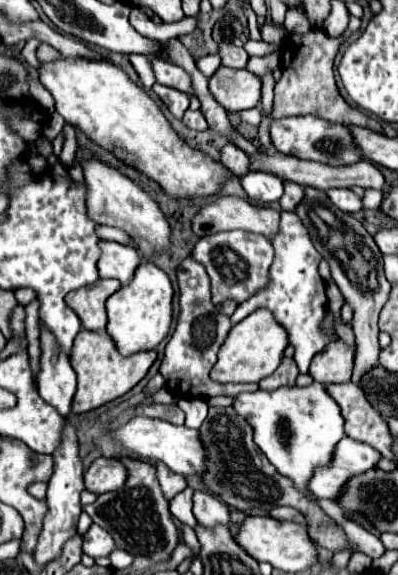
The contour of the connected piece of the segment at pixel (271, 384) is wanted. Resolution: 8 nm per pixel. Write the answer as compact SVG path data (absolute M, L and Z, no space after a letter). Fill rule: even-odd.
M283 358L279 368L271 376L267 376L259 382L259 388L261 390L277 390L281 386L293 386L297 376L299 376L299 370L297 370L295 360L293 358Z

